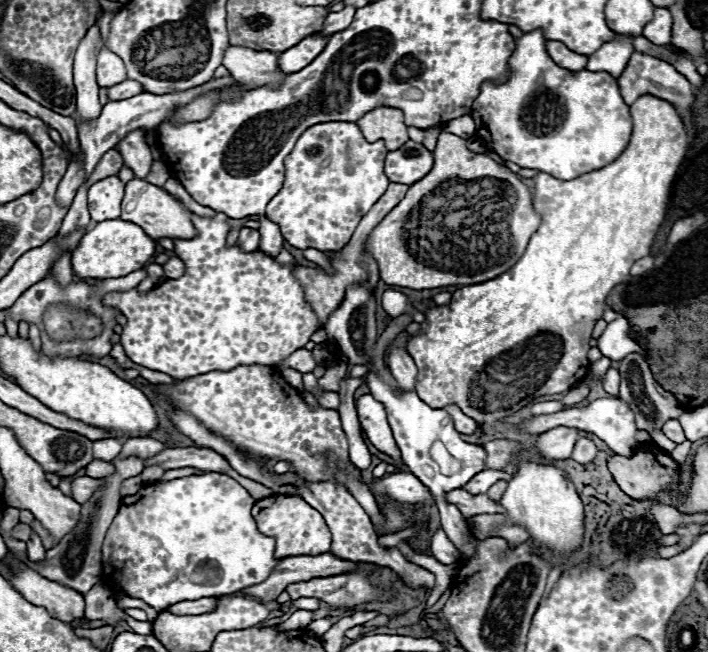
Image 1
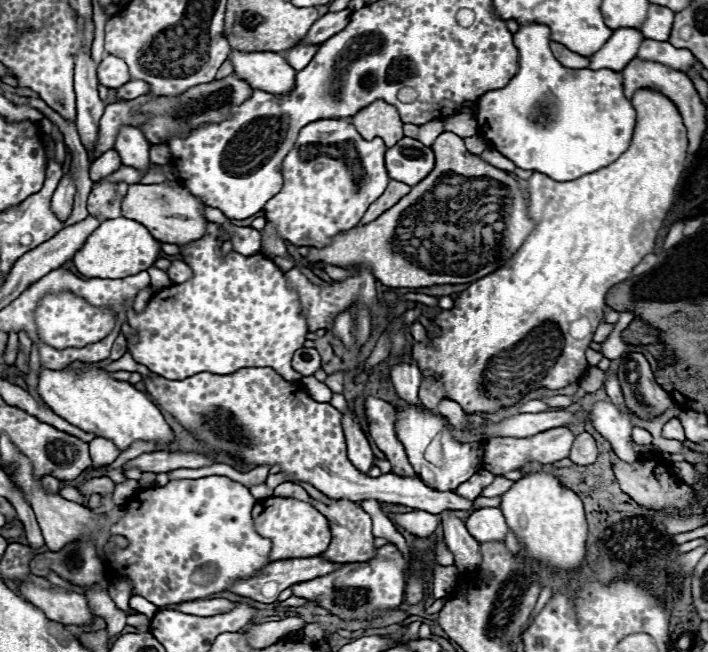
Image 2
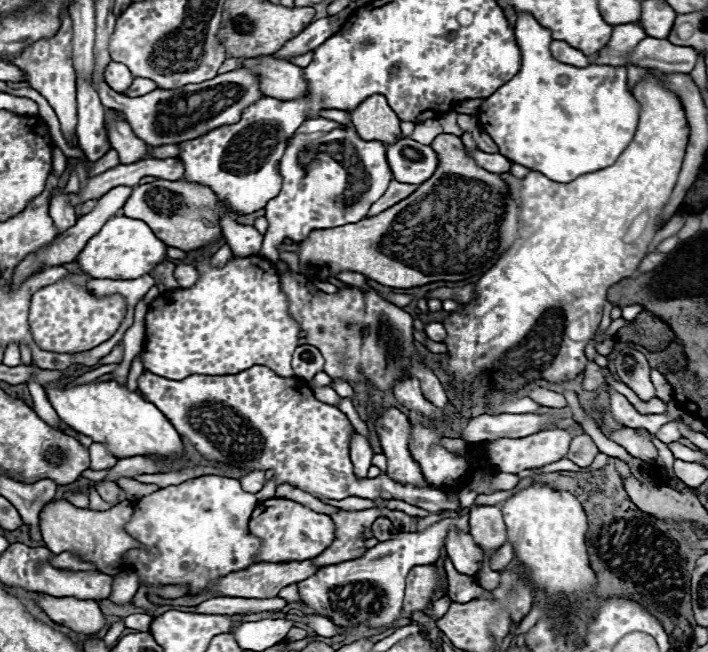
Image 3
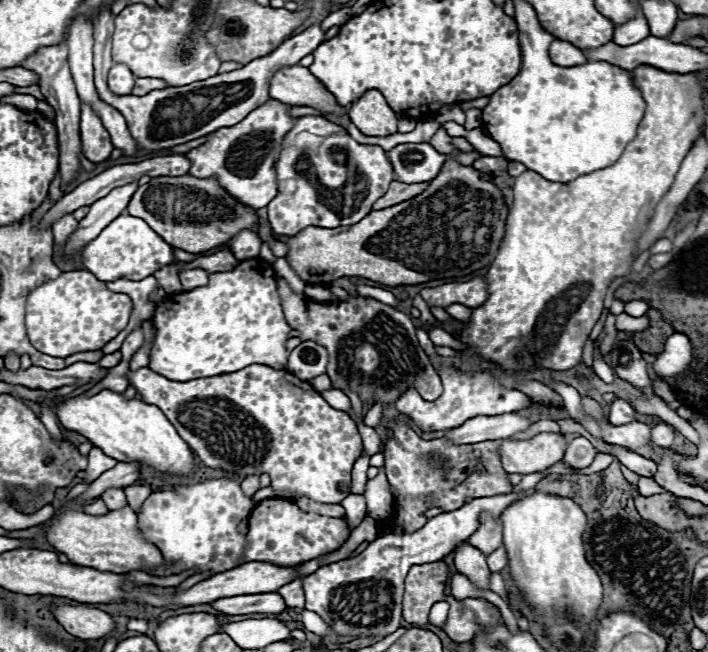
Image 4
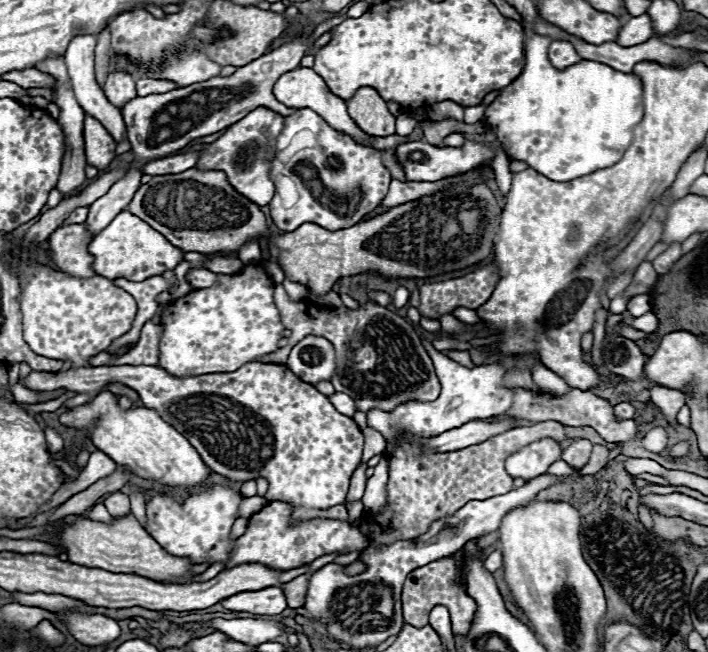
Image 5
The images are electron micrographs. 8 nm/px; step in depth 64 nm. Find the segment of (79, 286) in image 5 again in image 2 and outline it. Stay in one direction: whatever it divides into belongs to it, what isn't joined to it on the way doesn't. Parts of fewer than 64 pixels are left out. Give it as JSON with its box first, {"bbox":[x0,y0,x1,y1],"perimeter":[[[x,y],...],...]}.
{"bbox":[34,292,116,348],"perimeter":[[[48,292],[48,296],[42,296],[38,300],[38,306],[34,310],[34,322],[40,342],[52,348],[84,348],[88,344],[100,342],[112,332],[116,324],[116,314],[108,306],[104,308],[92,306],[84,298],[72,296],[72,292],[58,292],[58,294]]]}

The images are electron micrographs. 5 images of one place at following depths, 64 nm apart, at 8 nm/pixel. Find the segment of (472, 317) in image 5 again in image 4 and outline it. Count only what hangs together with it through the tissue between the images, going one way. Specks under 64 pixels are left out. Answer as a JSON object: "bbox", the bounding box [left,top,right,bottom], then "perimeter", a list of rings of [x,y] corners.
{"bbox":[446,304,472,322],"perimeter":[[[452,304],[452,306],[446,308],[446,312],[448,312],[454,320],[460,320],[460,322],[470,320],[470,314],[472,314],[472,310],[466,308],[466,306],[462,306],[462,304]]]}

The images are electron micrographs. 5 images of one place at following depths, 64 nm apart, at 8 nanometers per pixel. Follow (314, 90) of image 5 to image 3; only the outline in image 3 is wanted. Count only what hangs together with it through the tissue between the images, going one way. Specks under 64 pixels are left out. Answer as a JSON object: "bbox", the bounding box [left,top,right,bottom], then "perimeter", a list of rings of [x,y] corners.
{"bbox":[242,56,308,100],"perimeter":[[[260,56],[242,60],[242,66],[258,66],[260,88],[268,96],[278,100],[298,100],[308,94],[308,82],[304,80],[304,70],[292,62],[276,60],[272,56]]]}

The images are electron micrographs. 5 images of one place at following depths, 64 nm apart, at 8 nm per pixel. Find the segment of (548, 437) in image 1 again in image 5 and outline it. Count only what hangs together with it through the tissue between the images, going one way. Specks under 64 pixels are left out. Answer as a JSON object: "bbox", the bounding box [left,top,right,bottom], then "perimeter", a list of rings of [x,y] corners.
{"bbox":[506,438,562,482],"perimeter":[[[550,438],[538,440],[506,458],[506,472],[524,482],[544,474],[562,454],[562,446]]]}

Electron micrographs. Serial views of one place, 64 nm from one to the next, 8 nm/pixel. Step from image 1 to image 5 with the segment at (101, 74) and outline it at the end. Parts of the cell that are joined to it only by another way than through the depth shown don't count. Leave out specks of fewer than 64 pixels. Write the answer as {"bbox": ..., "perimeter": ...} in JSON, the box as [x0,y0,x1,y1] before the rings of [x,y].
{"bbox":[104,72,136,108],"perimeter":[[[114,72],[108,76],[106,84],[104,84],[104,94],[106,98],[116,106],[122,108],[124,100],[132,100],[136,98],[136,86],[134,86],[134,78],[126,72]]]}

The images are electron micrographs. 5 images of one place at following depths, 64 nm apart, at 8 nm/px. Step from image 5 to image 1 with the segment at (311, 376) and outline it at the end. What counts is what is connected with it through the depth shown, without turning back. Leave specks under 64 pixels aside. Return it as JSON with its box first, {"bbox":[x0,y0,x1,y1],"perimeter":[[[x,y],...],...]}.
{"bbox":[284,348,316,374],"perimeter":[[[300,348],[300,350],[296,350],[294,354],[290,354],[284,364],[286,364],[288,368],[294,368],[294,370],[302,372],[302,374],[308,374],[308,372],[312,372],[312,370],[316,368],[314,354],[312,354],[312,350],[306,350],[306,348]]]}

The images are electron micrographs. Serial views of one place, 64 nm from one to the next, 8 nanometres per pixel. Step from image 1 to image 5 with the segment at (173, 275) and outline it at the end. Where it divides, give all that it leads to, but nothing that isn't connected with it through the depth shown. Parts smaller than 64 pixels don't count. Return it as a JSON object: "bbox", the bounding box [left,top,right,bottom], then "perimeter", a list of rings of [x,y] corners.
{"bbox":[188,268,220,288],"perimeter":[[[202,268],[202,270],[190,270],[188,282],[194,288],[210,288],[210,286],[214,286],[218,282],[218,276],[220,274],[214,274],[214,272],[206,270],[206,268]]]}

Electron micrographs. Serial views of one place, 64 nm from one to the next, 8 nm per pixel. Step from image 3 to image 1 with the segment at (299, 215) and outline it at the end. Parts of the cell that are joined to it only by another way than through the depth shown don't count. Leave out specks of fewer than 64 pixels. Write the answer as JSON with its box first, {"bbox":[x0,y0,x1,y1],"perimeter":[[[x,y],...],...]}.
{"bbox":[266,122,390,250],"perimeter":[[[324,122],[314,124],[304,130],[294,150],[286,156],[286,180],[282,190],[268,202],[266,216],[280,226],[280,232],[286,242],[304,250],[338,250],[350,242],[352,232],[356,230],[362,216],[376,204],[376,200],[386,192],[390,180],[384,174],[384,158],[386,158],[384,140],[366,142],[360,128],[354,122]]]}

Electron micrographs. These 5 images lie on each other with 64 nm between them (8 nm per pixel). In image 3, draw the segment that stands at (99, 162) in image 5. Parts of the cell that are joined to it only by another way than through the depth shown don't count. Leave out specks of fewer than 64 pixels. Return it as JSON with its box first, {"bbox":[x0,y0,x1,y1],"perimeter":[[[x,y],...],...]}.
{"bbox":[78,80,108,162],"perimeter":[[[78,80],[78,144],[90,162],[100,160],[108,150],[108,134],[104,128],[104,106],[92,84]]]}

